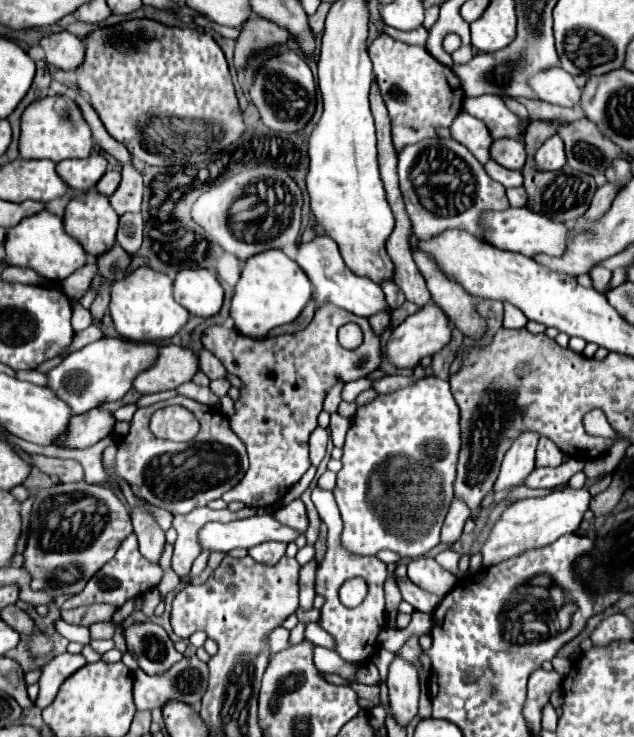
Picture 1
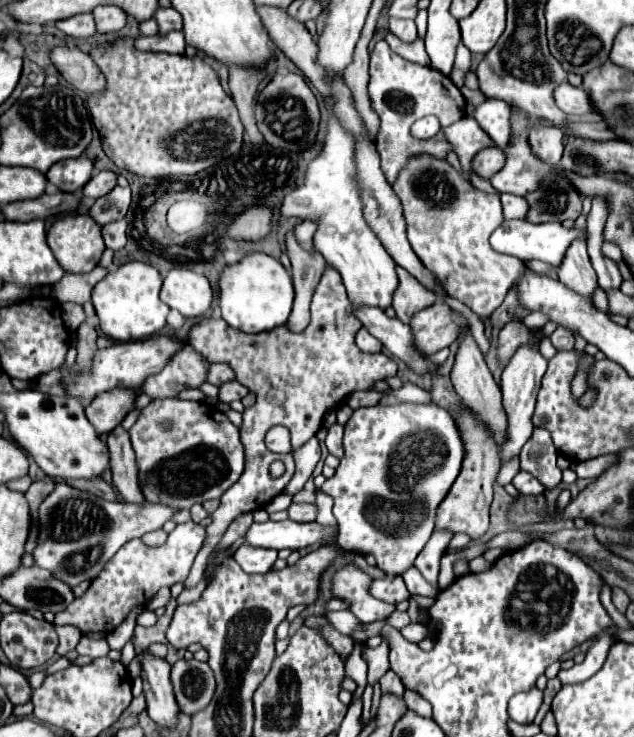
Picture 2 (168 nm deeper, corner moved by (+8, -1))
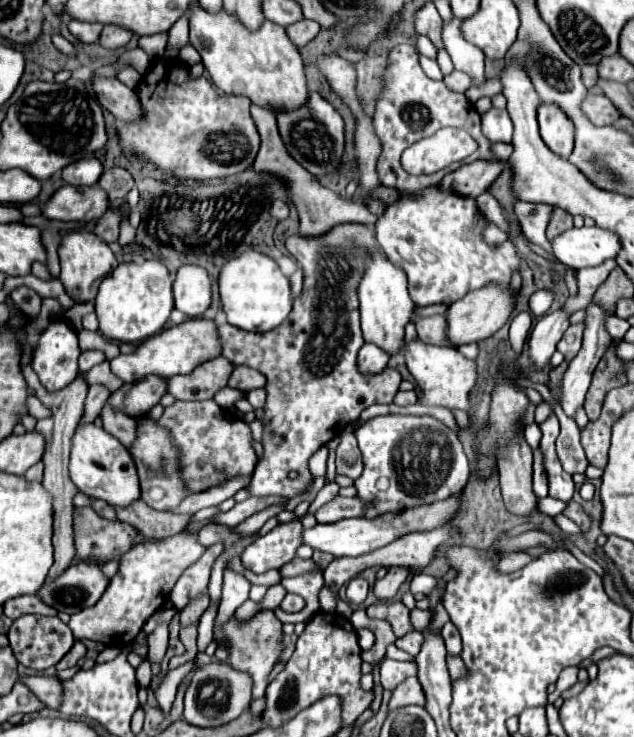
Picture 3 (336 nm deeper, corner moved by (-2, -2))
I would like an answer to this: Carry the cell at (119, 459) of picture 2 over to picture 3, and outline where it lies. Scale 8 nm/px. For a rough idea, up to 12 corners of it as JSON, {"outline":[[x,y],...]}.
{"outline":[[106,402],[100,412],[106,432],[124,446],[136,436],[138,422]]}

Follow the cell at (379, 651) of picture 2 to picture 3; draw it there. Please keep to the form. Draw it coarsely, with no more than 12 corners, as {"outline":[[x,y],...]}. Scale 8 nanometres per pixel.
{"outline":[[384,658],[380,682],[394,690],[402,680],[416,676],[414,662]]}

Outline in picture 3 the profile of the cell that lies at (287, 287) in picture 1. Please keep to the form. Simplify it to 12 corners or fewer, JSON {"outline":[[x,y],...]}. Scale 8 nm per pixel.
{"outline":[[254,250],[226,262],[226,320],[266,332],[292,310],[288,278]]}

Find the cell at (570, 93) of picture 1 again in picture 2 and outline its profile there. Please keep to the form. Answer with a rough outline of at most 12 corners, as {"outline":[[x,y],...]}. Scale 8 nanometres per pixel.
{"outline":[[570,83],[554,89],[554,101],[568,115],[592,111],[588,93]]}

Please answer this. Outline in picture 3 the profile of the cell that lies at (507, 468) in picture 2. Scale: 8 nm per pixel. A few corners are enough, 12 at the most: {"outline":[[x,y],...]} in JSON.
{"outline":[[536,422],[528,424],[524,434],[532,446],[540,444],[542,432]]}

